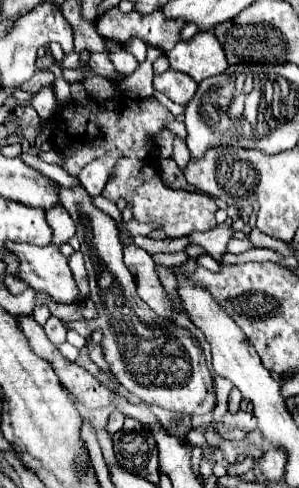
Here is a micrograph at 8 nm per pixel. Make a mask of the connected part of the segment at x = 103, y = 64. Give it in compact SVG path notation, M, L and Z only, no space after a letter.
M93 53L89 57L89 65L95 67L97 75L113 75L115 73L115 67L113 67L113 63L111 63L107 53Z

